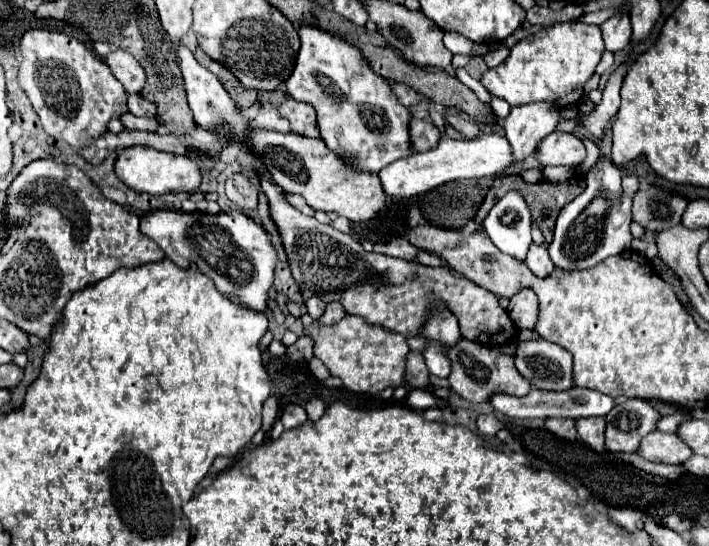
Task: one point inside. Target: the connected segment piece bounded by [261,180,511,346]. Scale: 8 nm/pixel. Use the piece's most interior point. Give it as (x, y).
(390, 292)

